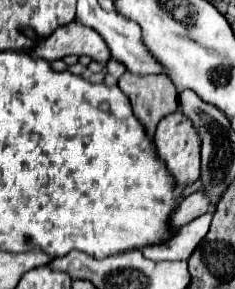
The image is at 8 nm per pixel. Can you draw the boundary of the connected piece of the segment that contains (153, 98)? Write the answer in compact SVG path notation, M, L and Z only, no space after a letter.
M125 71L119 77L119 89L129 97L137 119L147 129L147 135L155 135L159 119L177 111L177 89L165 75L133 75Z

